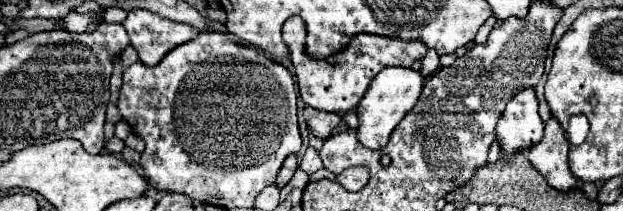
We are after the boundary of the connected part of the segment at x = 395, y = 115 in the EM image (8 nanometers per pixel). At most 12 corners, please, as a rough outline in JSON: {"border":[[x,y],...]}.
{"border":[[387,66],[357,106],[357,138],[371,150],[419,100],[421,70]]}

